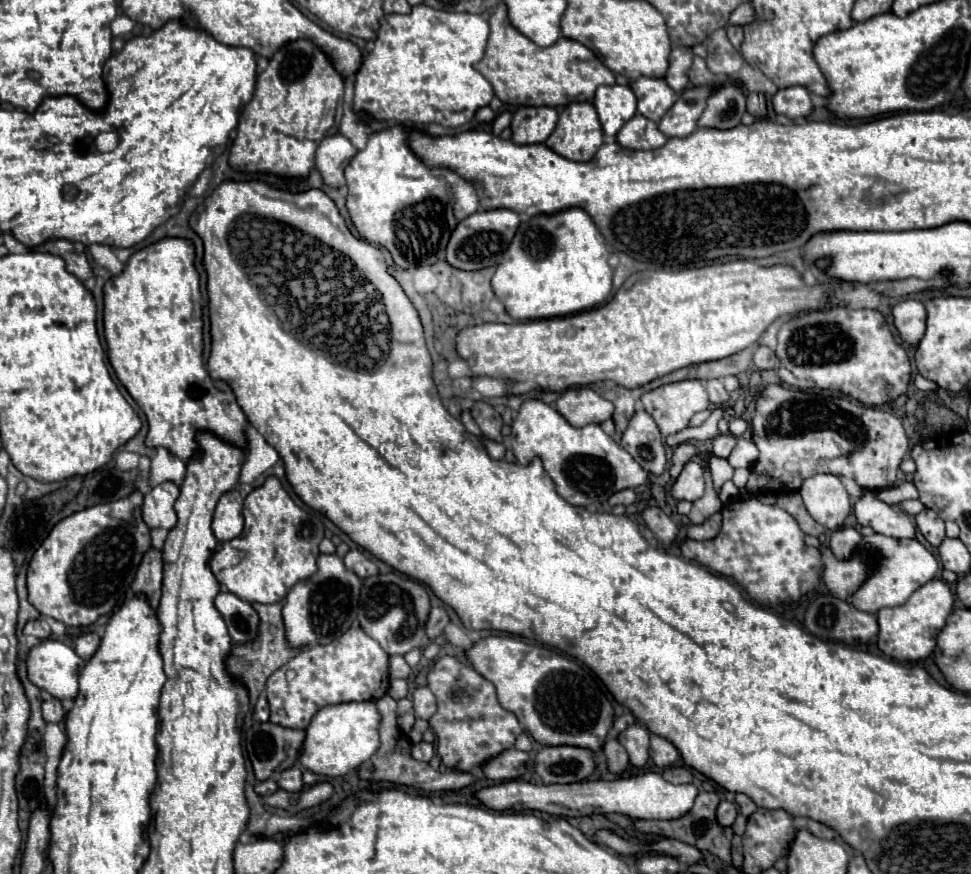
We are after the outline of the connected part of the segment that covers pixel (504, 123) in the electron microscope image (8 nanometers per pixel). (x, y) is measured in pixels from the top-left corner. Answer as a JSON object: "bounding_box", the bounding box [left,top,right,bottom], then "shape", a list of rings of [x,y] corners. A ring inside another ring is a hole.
{"bounding_box":[492,112,512,136],"shape":[[[503,112],[499,114],[492,124],[492,133],[495,136],[499,136],[500,133],[510,126],[512,115],[509,112]]]}

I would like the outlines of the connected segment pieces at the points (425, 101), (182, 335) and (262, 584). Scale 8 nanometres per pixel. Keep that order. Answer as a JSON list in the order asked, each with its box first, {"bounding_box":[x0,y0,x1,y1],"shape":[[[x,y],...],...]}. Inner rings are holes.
[{"bounding_box":[354,4,494,126],"shape":[[[424,4],[414,6],[410,14],[384,16],[378,38],[354,80],[354,112],[366,110],[380,122],[464,126],[494,96],[492,84],[474,68],[484,56],[488,34],[484,16],[434,10]]]},{"bounding_box":[104,238,246,462],"shape":[[[162,238],[146,248],[134,252],[124,270],[104,284],[104,336],[108,346],[108,360],[126,386],[128,394],[144,410],[148,420],[148,446],[164,446],[182,462],[188,462],[198,448],[194,440],[196,430],[210,430],[222,440],[246,448],[246,416],[236,402],[232,388],[210,378],[202,360],[202,294],[200,276],[194,266],[194,244],[186,238]]]},{"bounding_box":[210,476,324,604],"shape":[[[276,476],[266,478],[260,488],[254,488],[246,496],[242,516],[246,520],[244,532],[234,540],[220,544],[210,560],[212,572],[228,592],[242,600],[262,604],[280,602],[296,582],[306,580],[316,572],[324,524],[320,518],[314,518],[296,506]]]}]

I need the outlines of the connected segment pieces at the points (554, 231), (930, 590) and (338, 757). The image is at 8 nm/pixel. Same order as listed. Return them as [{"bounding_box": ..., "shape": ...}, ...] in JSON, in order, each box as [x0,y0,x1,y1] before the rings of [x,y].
[{"bounding_box":[490,208,612,320],"shape":[[[568,208],[552,216],[540,214],[520,224],[508,252],[504,254],[504,262],[496,268],[490,284],[496,298],[506,306],[506,312],[516,320],[568,316],[594,308],[608,298],[612,290],[612,268],[608,264],[608,254],[610,252],[602,234],[582,208]]]},{"bounding_box":[876,580,954,660],"shape":[[[930,580],[914,592],[904,606],[882,608],[876,618],[880,624],[878,648],[894,660],[924,660],[936,648],[936,638],[954,608],[954,592],[944,580]]]},{"bounding_box":[298,702,382,776],"shape":[[[350,702],[320,708],[308,726],[308,736],[298,762],[320,776],[344,776],[356,770],[380,746],[380,720],[382,716],[376,708],[376,702]]]}]

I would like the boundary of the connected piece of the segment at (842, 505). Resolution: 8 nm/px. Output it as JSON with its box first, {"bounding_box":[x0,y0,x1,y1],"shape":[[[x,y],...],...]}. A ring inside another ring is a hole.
{"bounding_box":[800,474,850,530],"shape":[[[816,474],[804,480],[800,496],[806,510],[818,524],[828,530],[838,530],[844,526],[844,520],[850,514],[850,498],[836,476]]]}

